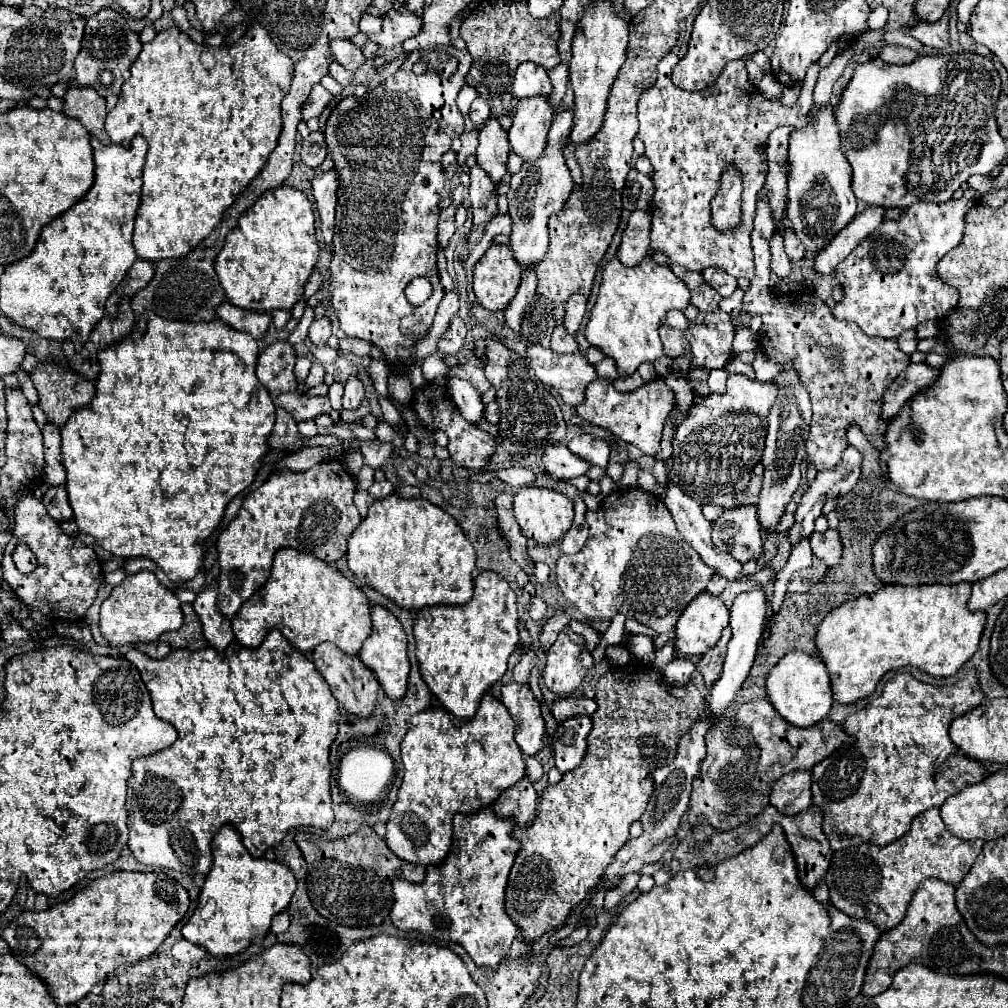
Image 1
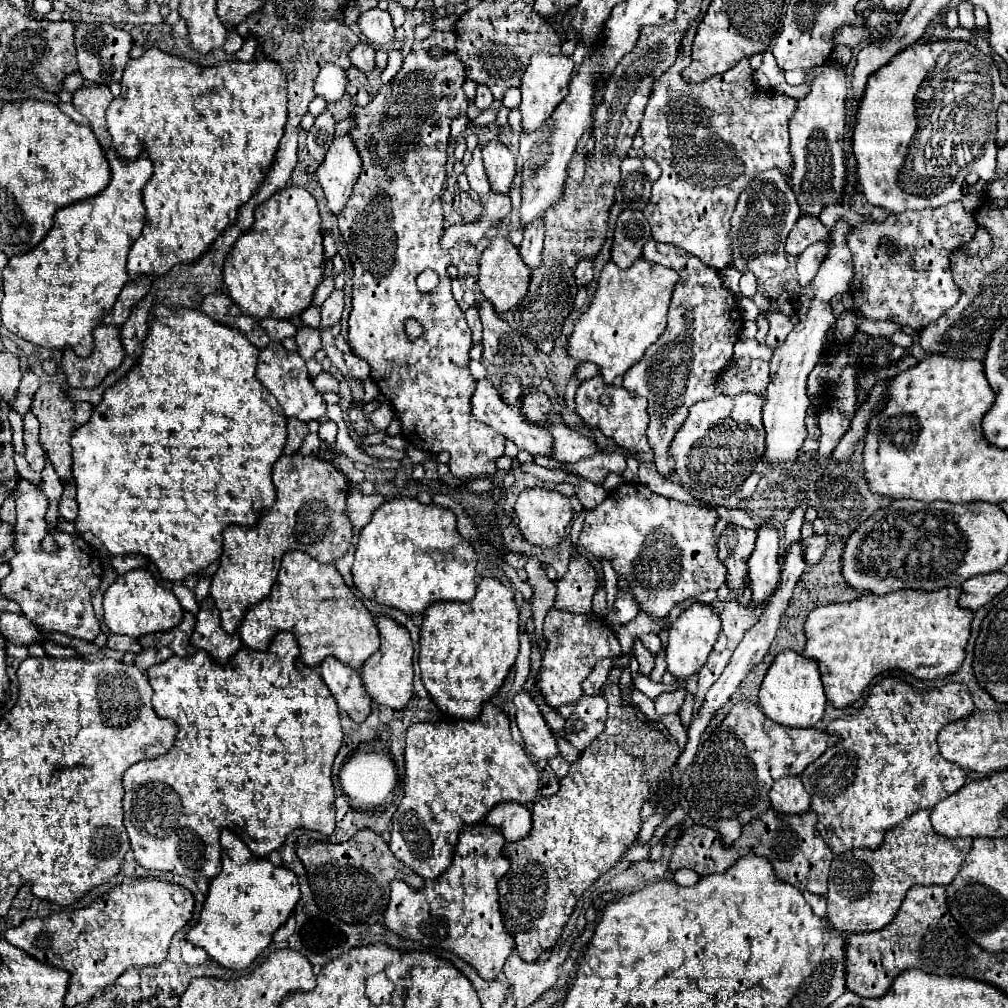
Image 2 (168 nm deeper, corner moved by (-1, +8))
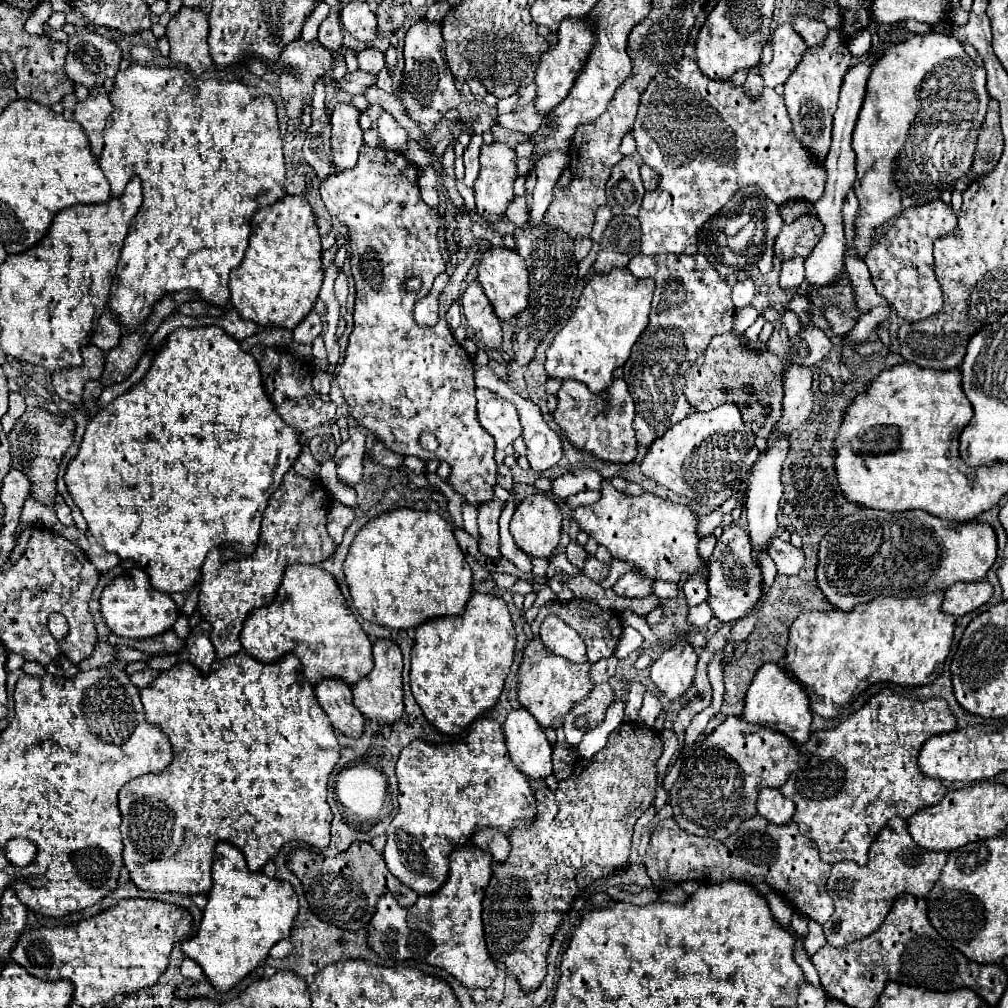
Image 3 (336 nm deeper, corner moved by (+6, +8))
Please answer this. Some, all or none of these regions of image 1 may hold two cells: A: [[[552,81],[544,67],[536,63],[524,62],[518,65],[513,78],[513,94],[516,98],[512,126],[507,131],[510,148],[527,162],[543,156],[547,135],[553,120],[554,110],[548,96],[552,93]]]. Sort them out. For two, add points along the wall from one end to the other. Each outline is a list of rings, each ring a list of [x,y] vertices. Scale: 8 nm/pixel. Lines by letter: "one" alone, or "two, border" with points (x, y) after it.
A: two, border (547, 98), (545, 96), (529, 96), (516, 99)

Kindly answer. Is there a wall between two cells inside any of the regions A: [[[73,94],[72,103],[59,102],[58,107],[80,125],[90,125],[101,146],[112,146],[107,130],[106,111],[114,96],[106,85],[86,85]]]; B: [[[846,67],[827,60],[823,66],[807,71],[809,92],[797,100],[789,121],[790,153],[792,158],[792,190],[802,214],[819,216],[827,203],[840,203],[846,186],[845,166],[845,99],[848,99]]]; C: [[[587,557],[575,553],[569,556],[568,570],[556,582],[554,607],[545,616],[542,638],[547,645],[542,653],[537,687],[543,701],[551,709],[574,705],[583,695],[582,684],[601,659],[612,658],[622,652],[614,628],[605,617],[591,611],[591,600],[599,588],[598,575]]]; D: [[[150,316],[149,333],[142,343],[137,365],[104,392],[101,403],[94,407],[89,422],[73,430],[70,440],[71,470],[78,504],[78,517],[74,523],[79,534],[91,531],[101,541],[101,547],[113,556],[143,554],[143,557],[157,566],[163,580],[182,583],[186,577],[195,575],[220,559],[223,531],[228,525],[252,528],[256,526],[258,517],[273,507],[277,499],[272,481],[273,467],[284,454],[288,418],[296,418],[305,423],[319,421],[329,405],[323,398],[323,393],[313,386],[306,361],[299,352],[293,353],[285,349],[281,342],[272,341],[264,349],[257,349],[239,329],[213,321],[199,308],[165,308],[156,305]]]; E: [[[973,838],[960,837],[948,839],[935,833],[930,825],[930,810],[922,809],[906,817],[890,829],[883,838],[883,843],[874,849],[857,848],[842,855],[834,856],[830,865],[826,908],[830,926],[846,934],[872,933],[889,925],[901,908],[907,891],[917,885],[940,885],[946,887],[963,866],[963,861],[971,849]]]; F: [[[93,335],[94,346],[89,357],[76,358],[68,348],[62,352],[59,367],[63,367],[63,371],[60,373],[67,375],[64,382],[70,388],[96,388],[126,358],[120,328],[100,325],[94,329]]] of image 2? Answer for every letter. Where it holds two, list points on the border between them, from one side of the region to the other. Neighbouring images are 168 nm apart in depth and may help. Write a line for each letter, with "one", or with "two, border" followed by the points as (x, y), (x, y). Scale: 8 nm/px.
A: two, border (72, 103), (81, 113), (90, 124)
B: one
C: two, border (554, 606), (571, 612), (590, 612)
D: two, border (260, 350), (255, 367), (255, 376), (276, 398), (287, 418)
E: one
F: one

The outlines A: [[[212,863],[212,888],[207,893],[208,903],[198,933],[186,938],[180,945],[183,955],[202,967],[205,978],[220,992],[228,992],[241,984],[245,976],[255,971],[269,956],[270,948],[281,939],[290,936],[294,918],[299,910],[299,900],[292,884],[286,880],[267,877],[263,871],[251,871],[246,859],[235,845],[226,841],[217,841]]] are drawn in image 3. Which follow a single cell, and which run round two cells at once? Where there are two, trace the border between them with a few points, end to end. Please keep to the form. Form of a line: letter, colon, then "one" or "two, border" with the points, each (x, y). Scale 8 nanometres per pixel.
A: one

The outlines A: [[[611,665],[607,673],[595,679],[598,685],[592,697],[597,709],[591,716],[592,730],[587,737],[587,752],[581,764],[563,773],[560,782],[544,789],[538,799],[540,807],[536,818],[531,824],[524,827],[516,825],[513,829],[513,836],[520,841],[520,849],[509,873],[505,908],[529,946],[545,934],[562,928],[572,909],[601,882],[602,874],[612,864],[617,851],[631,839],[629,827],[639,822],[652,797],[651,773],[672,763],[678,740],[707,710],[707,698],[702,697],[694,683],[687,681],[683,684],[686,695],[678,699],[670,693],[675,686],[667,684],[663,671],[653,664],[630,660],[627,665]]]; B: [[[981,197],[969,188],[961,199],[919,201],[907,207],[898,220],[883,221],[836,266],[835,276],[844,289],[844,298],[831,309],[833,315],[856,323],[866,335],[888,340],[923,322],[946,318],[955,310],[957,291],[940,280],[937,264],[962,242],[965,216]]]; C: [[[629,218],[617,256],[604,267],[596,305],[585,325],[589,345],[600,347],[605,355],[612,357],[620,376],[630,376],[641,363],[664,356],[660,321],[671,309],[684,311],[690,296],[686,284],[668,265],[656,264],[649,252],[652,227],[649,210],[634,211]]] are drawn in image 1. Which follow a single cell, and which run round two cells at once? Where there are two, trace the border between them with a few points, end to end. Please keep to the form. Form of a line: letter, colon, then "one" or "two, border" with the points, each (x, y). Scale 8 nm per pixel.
A: one
B: one
C: two, border (649, 254), (634, 265), (624, 264), (617, 256)

